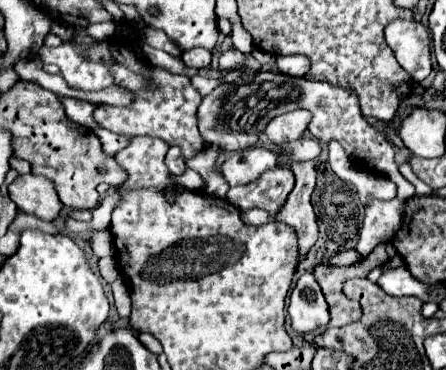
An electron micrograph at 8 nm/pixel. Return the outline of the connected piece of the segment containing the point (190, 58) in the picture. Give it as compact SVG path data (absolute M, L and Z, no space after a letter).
M193 48L193 50L187 50L183 52L183 62L187 66L195 66L195 68L207 68L209 62L211 62L211 52L205 50L205 48Z

